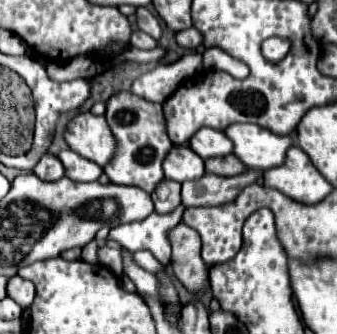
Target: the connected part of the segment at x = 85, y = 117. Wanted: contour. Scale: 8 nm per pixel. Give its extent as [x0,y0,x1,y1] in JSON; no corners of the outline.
[64,112,116,166]

